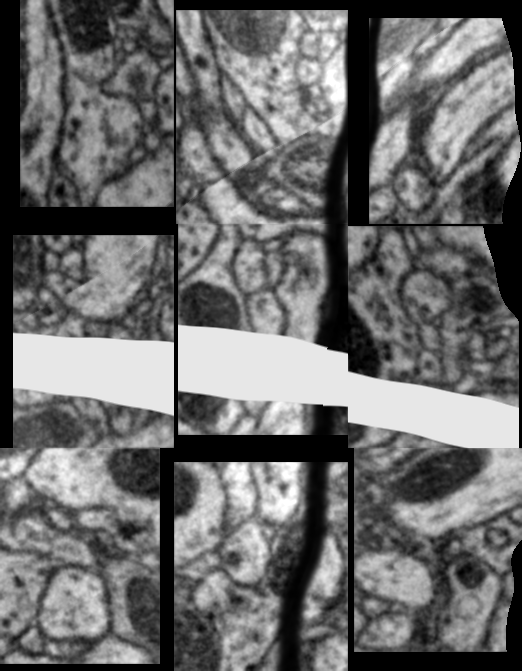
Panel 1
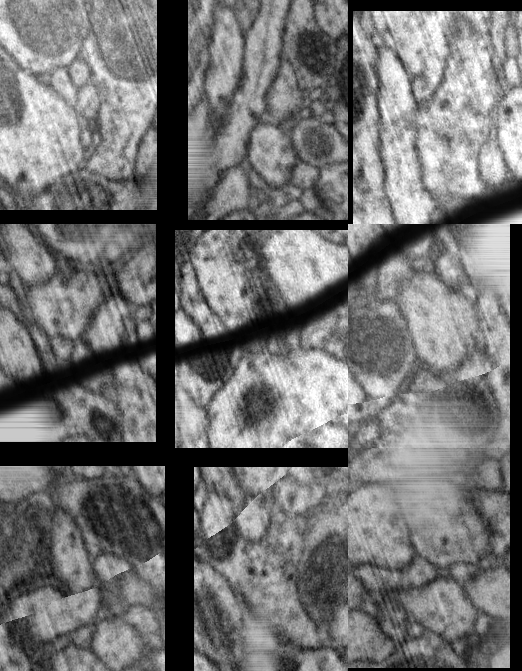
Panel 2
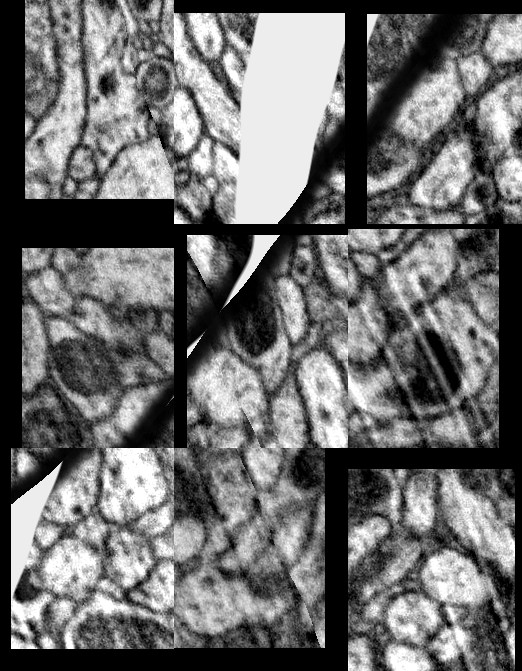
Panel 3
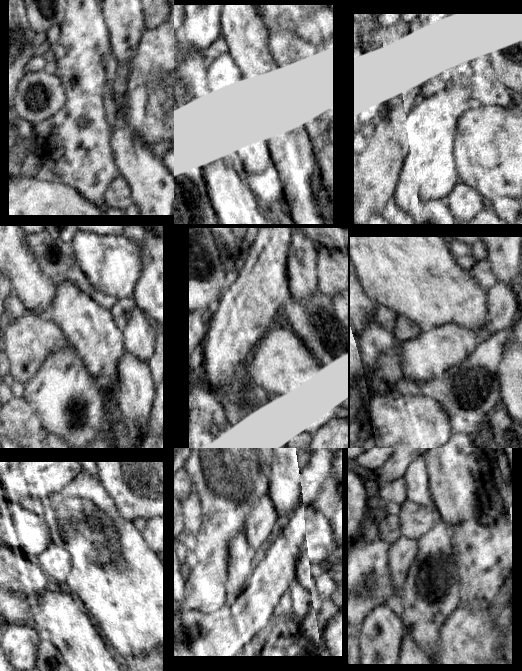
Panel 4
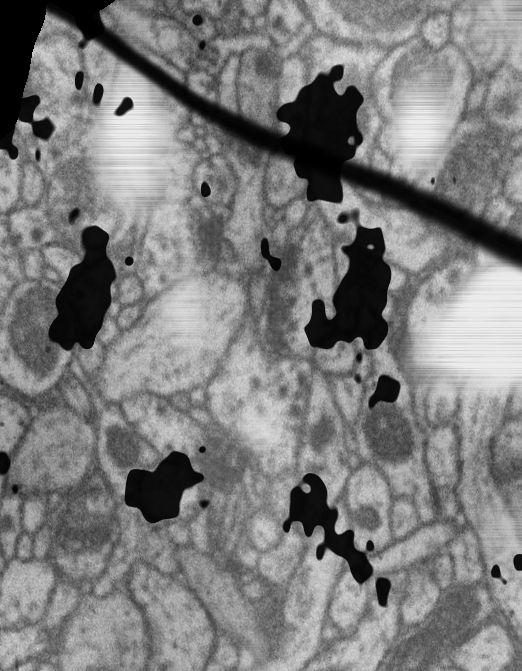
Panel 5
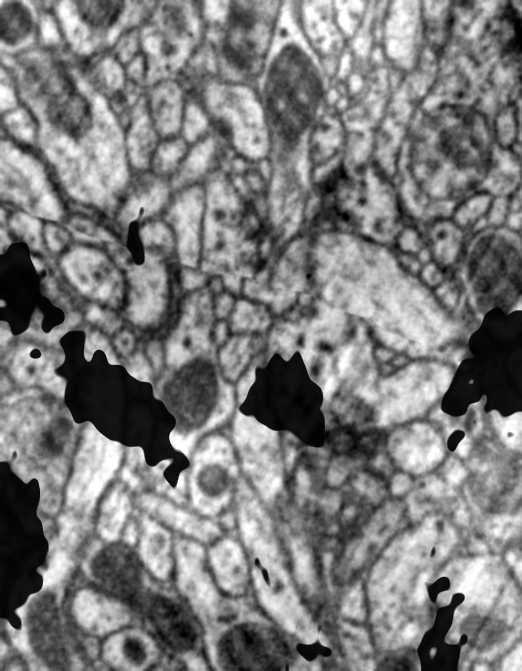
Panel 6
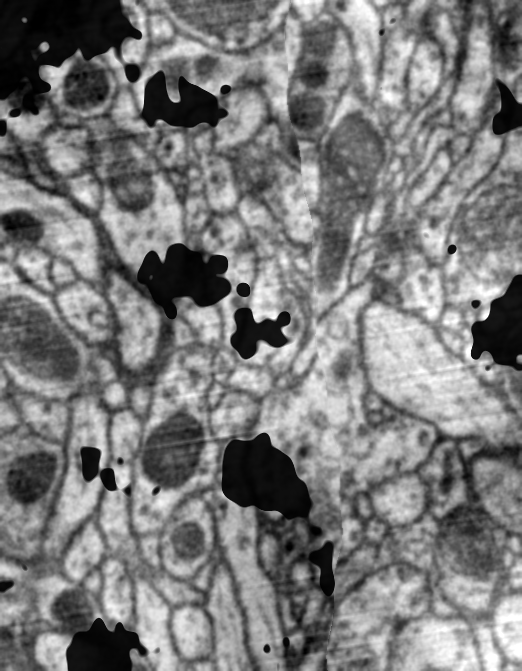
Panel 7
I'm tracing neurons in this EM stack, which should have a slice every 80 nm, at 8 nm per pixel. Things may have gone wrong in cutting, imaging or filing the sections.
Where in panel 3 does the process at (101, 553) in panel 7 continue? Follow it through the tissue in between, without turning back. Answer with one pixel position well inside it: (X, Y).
(418, 517)

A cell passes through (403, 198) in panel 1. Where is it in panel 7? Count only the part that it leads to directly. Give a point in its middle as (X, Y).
(36, 266)

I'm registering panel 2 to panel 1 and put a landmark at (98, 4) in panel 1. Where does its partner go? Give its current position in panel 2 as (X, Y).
(343, 64)

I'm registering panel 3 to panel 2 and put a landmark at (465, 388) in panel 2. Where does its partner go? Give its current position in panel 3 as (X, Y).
(40, 413)

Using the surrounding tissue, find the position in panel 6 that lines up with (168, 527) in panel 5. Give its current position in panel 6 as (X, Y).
(411, 482)

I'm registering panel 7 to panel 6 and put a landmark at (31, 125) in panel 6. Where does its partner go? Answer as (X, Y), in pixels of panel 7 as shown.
(94, 187)

